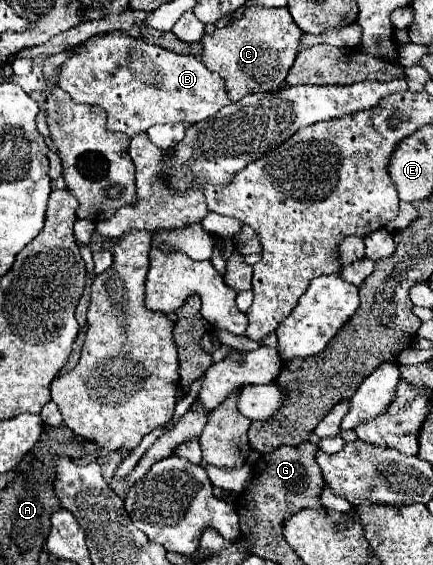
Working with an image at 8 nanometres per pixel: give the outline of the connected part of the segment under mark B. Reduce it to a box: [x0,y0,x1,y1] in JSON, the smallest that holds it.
[59,31,231,137]

